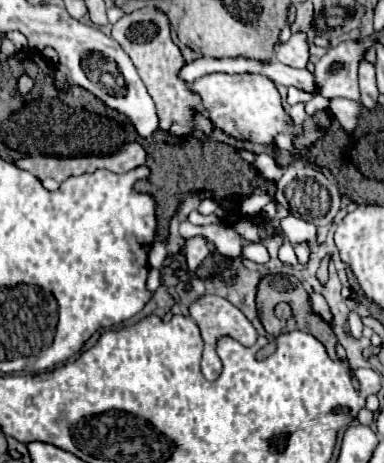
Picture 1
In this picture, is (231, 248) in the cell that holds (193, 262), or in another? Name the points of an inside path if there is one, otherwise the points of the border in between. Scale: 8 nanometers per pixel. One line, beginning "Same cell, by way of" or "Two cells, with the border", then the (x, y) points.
Two cells, with the border (186, 239), (202, 237), (204, 238), (204, 240), (206, 240), (207, 243)

